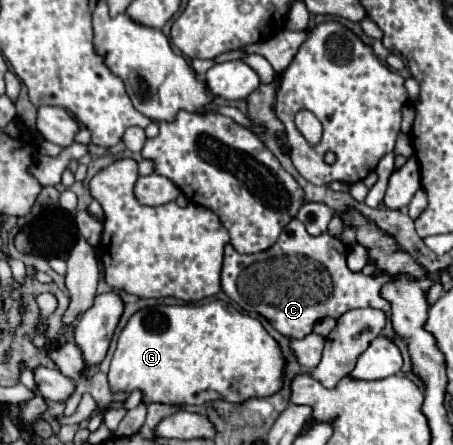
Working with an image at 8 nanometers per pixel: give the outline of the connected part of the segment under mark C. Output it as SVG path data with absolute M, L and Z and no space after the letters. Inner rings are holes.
M293 218L281 232L279 240L257 254L239 254L231 244L225 246L225 260L223 260L223 274L221 274L221 286L223 292L237 302L243 310L251 312L255 310L263 318L269 320L269 324L281 332L283 336L295 340L295 338L305 338L307 334L313 332L315 322L319 322L325 316L339 318L349 310L355 308L379 308L383 312L389 312L389 302L381 298L379 290L385 282L389 282L389 276L365 276L361 272L351 272L345 264L347 248L333 236L321 234L321 236L311 236L303 222Z

